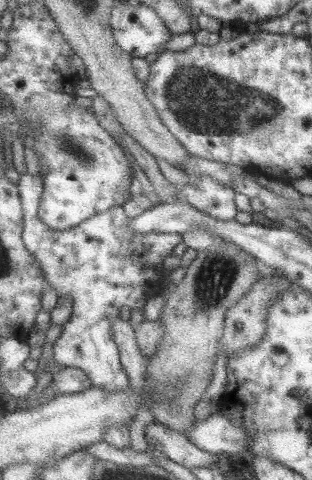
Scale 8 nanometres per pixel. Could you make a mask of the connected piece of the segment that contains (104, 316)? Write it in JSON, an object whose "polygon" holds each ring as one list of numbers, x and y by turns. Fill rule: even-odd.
{"polygon":[[25,173,18,183,25,211,25,245,39,260,48,285,57,291,58,297,73,298,73,315,53,345,53,359,65,367,83,369,92,379,92,388,121,394,129,389,131,381,121,363,113,324,120,317,121,307,135,310,144,306,143,297,164,291,167,269,163,263,183,241,183,234,135,233,133,219,127,217,121,205,89,217,68,231,54,231,40,216,44,178]]}

